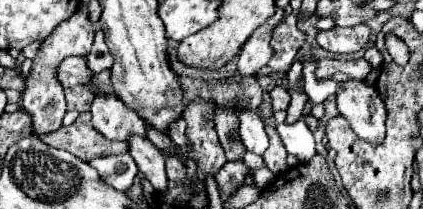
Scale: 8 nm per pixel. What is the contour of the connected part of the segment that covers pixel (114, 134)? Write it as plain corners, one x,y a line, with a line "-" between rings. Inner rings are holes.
96,96
92,104
94,128
110,140
128,140
130,134
146,136
146,120
116,96

